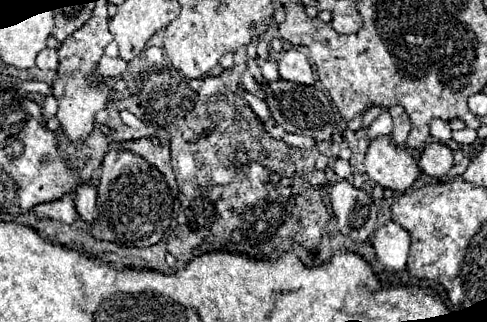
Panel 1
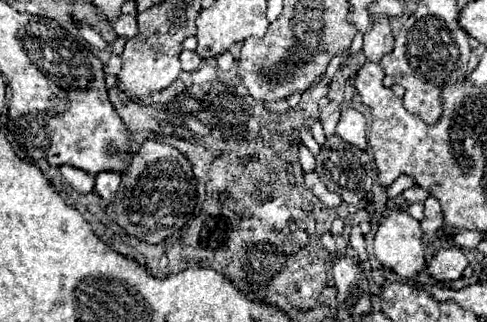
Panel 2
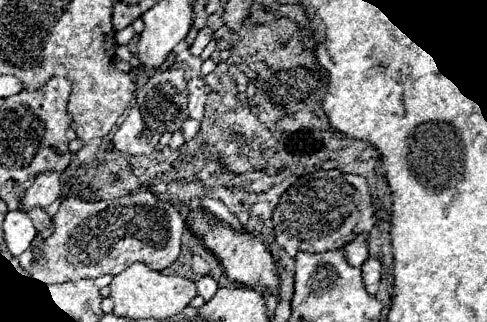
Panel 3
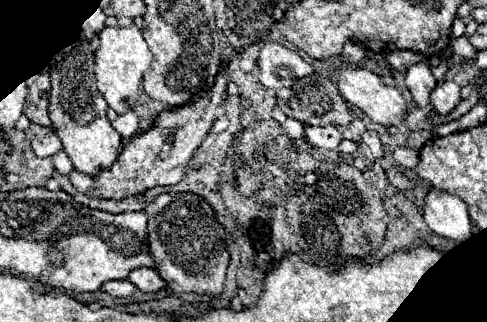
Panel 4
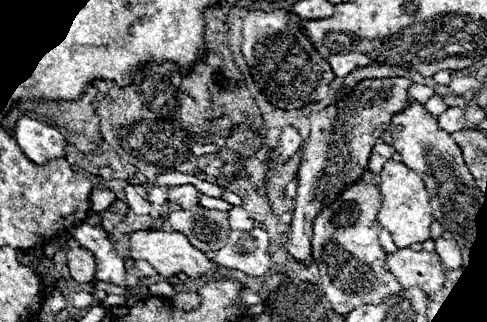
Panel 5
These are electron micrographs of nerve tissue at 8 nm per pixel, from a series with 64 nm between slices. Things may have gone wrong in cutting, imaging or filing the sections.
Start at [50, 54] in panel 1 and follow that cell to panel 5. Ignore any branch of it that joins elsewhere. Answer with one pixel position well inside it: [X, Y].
[452, 120]

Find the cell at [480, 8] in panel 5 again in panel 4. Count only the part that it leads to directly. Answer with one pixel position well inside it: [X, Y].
[50, 237]

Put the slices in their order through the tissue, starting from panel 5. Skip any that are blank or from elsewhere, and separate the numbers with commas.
5, 4, 3, 2, 1

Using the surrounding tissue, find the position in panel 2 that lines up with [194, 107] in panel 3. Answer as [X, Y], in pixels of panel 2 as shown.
[321, 190]

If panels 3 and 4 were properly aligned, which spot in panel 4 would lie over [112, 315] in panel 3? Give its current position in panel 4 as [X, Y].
[104, 25]

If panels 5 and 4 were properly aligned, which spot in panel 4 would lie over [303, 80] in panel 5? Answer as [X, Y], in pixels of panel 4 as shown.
[178, 215]

